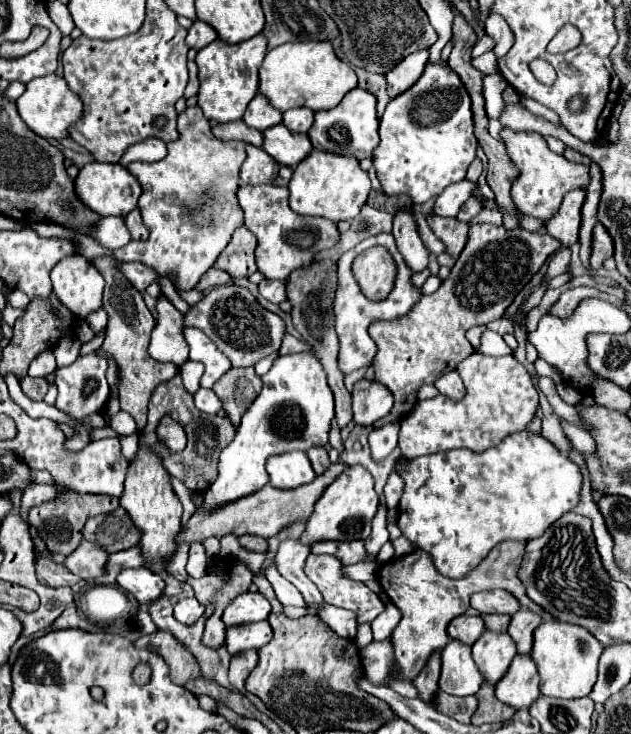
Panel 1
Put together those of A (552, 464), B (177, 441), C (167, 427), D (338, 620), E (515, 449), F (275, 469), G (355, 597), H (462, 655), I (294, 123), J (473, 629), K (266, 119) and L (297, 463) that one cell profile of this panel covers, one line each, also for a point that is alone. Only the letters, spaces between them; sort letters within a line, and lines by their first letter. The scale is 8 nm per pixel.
A E
B C
D
F L
G
H
I
J
K

